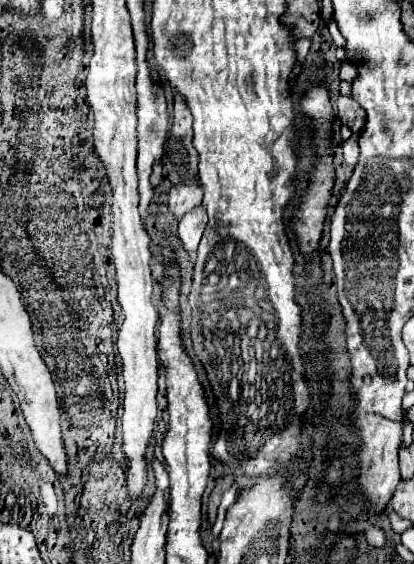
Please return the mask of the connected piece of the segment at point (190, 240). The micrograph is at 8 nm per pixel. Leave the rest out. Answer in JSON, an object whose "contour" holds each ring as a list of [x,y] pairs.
{"contour":[[[203,206],[193,210],[191,214],[187,214],[179,222],[179,238],[181,238],[183,248],[187,250],[187,254],[195,254],[197,252],[197,246],[201,242],[205,226],[207,226],[207,212],[205,212]]]}

